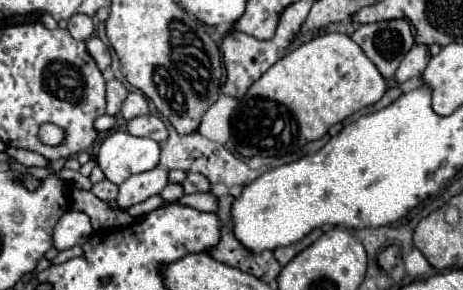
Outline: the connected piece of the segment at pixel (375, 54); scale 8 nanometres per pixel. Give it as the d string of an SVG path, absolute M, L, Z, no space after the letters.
M404 19L360 25L352 39L362 47L366 57L384 77L394 75L396 67L414 45L410 23Z

